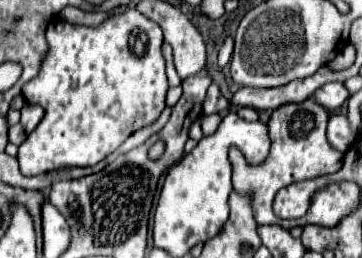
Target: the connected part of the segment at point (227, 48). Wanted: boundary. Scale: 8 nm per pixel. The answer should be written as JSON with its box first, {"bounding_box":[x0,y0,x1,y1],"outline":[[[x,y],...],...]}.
{"bounding_box":[217,36,233,66],"outline":[[[225,36],[225,38],[223,38],[223,42],[221,42],[217,54],[219,54],[219,66],[229,64],[231,54],[233,54],[233,38],[231,38],[231,36]]]}

